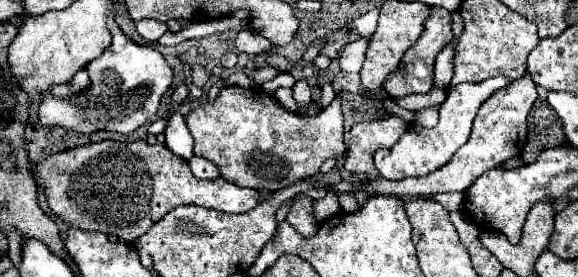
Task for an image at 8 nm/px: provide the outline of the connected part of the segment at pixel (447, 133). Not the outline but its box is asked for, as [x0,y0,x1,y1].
[376,75,510,179]

